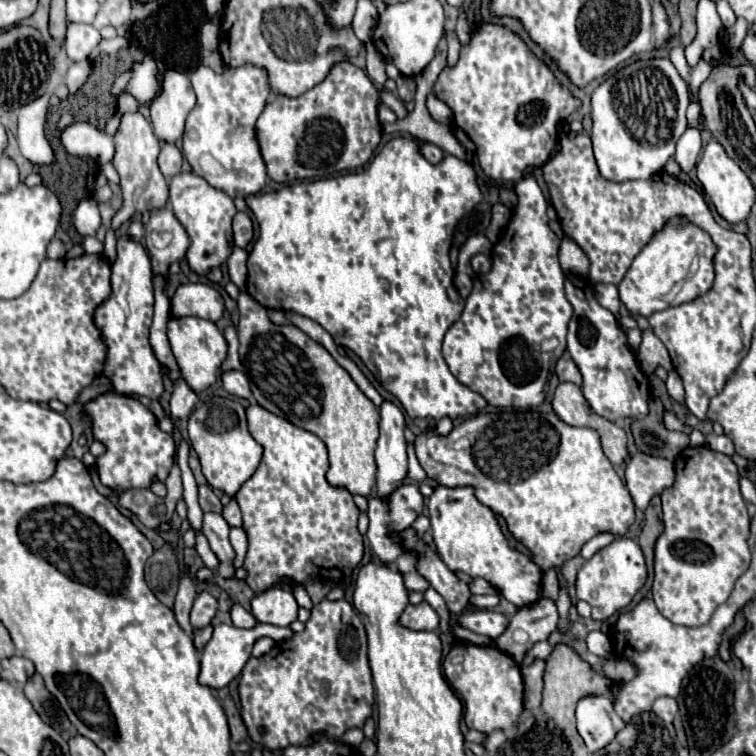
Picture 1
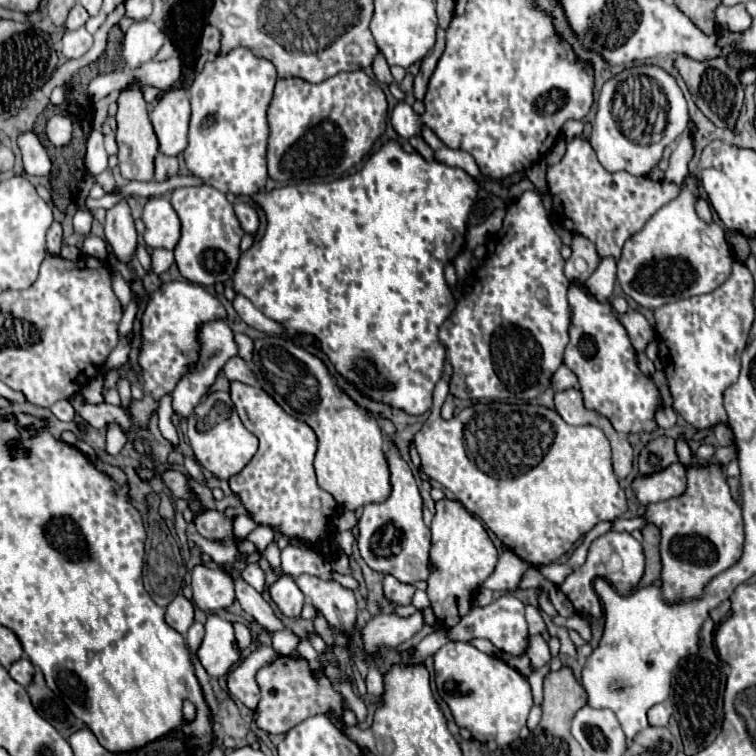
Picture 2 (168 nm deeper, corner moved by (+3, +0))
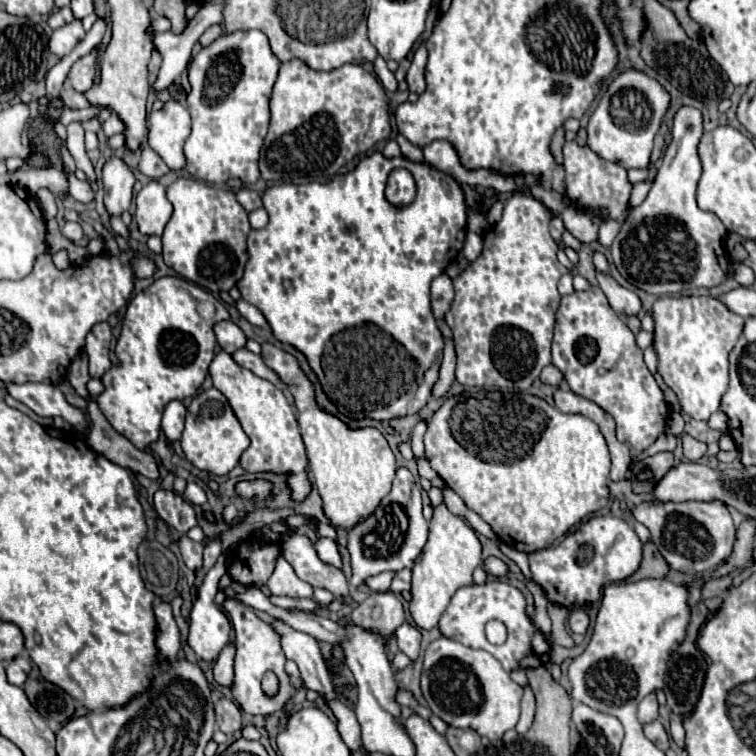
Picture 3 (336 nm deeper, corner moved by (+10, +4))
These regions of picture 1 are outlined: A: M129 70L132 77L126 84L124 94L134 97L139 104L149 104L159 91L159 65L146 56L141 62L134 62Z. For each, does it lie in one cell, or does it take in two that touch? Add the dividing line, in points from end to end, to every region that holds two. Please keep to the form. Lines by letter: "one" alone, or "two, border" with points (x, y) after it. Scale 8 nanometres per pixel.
A: one

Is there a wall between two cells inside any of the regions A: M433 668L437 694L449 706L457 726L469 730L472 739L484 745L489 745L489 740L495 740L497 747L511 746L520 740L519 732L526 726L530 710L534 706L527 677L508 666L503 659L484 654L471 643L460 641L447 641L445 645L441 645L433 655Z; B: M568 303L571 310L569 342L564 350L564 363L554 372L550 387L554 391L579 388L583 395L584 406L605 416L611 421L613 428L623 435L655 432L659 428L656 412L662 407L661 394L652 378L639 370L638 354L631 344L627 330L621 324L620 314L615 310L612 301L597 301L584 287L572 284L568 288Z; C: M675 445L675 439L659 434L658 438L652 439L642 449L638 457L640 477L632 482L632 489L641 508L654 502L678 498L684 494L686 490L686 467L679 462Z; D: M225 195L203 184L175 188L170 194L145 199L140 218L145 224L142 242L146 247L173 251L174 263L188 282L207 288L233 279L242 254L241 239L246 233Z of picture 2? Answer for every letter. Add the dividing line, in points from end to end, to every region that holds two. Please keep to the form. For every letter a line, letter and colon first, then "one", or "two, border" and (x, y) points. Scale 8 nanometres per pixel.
A: one
B: two, border (564, 362), (576, 375), (579, 387)
C: two, border (678, 462), (672, 463), (655, 473), (640, 477)
D: two, border (169, 194), (170, 203), (180, 223), (178, 240), (173, 250)

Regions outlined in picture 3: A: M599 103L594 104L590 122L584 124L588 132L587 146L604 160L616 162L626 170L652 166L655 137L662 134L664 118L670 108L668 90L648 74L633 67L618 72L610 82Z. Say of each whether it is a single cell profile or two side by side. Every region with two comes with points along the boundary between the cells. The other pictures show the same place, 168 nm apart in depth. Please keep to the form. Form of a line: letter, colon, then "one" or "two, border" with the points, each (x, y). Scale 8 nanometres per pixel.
A: one

